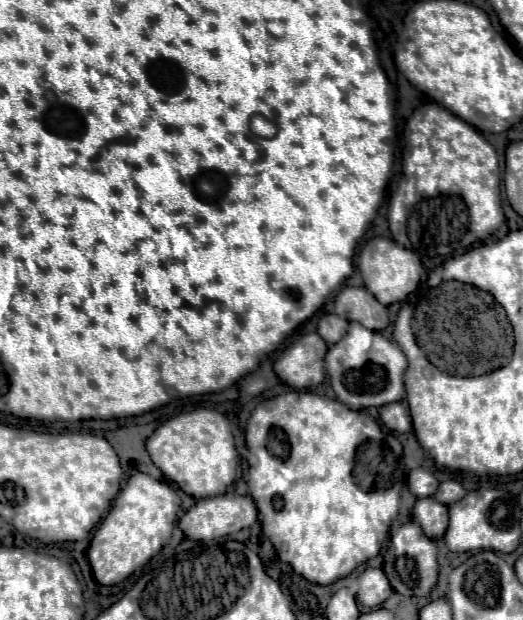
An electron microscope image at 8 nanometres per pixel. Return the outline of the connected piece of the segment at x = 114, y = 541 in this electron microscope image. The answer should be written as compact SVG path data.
M133 474L121 494L115 498L111 512L105 516L87 550L89 564L95 580L105 586L113 586L129 578L137 568L145 566L171 538L181 508L179 494L161 480L149 474Z

